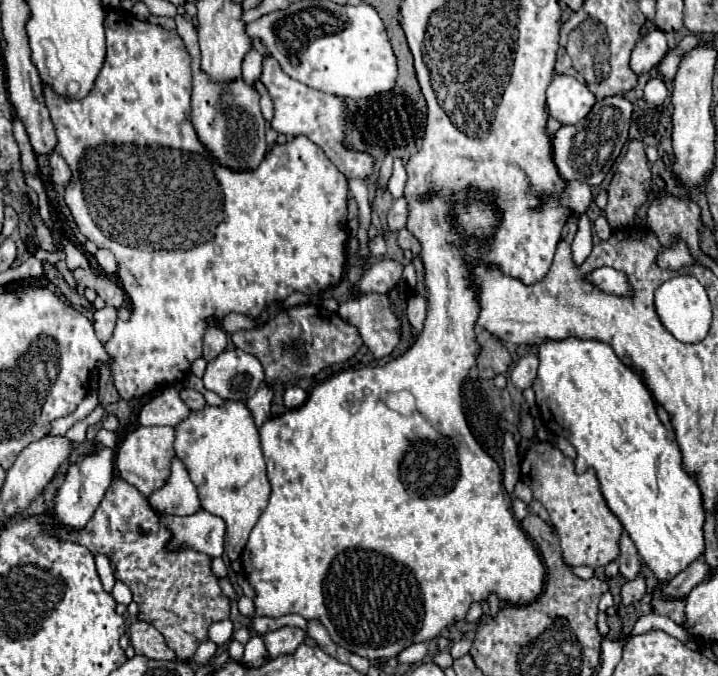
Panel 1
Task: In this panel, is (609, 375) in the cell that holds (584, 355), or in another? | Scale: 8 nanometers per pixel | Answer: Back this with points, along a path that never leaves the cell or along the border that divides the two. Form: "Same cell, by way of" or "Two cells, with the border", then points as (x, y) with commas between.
Same cell, by way of (598, 376)

